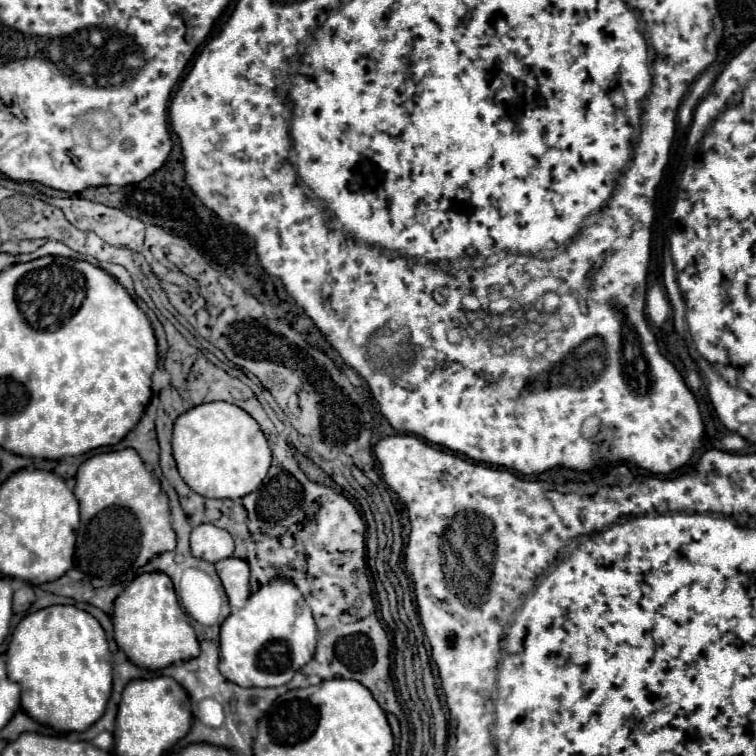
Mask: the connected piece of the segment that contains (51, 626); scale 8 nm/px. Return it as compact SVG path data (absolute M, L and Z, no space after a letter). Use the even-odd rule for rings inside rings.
M51 605L23 617L11 635L5 657L9 679L21 687L21 707L35 721L67 733L85 731L103 715L113 683L111 653L103 627L87 611L81 611L75 605Z

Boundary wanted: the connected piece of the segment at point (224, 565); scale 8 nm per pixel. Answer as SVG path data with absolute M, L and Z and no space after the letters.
M227 557L215 563L217 575L227 591L233 609L241 609L249 597L249 565L243 559Z

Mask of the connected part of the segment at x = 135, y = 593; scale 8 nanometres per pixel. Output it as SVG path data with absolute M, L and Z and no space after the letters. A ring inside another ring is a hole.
M161 571L137 575L115 599L113 609L115 641L121 651L139 667L163 669L175 661L199 655L199 643L189 617L181 611L169 575Z

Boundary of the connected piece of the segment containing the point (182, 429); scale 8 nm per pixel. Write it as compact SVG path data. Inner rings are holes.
M225 401L203 403L177 417L173 457L185 483L213 499L239 499L253 493L271 467L271 449L259 423L245 409Z

